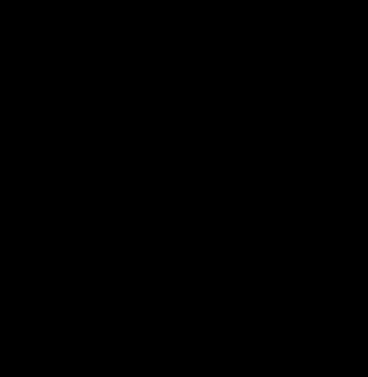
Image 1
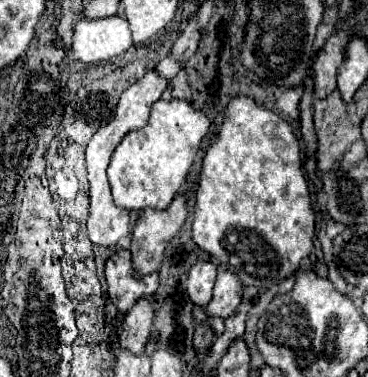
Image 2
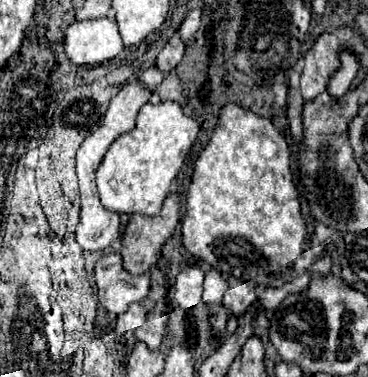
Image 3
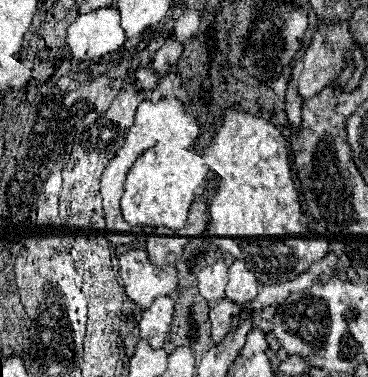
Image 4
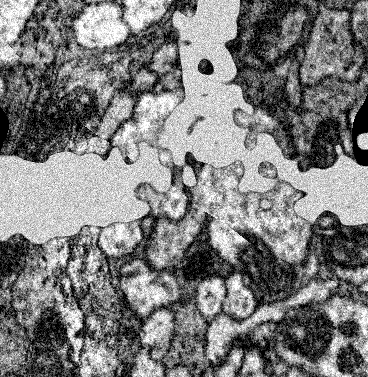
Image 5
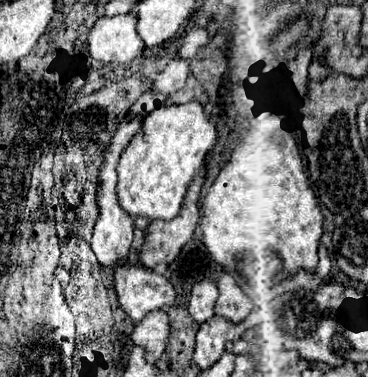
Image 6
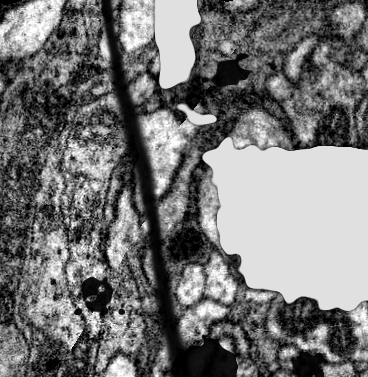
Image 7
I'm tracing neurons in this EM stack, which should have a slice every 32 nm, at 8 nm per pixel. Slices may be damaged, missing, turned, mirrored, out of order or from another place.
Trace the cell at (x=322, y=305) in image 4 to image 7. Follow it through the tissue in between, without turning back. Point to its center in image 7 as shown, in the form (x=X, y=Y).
(x=334, y=321)

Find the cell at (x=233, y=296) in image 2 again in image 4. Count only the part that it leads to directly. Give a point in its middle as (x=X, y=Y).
(x=243, y=289)

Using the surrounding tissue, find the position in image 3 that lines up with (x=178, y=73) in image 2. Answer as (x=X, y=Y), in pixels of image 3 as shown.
(x=166, y=77)

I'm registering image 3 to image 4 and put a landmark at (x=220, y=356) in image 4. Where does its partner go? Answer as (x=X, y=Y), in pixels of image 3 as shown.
(x=219, y=364)

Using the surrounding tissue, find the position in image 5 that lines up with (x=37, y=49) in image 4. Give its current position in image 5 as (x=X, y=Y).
(x=40, y=35)

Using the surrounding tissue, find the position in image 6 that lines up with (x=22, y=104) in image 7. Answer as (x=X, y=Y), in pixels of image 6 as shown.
(x=19, y=101)

